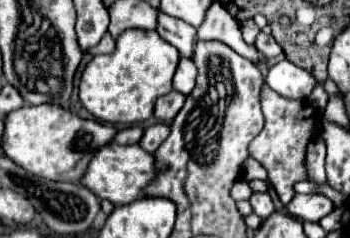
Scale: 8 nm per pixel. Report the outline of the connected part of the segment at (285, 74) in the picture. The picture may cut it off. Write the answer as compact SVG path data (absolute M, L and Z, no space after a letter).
M283 60L279 64L275 64L267 78L265 78L267 86L271 90L275 90L279 96L287 98L287 100L297 100L297 102L303 102L311 90L313 90L313 84L317 82L307 70L291 64L289 60Z

